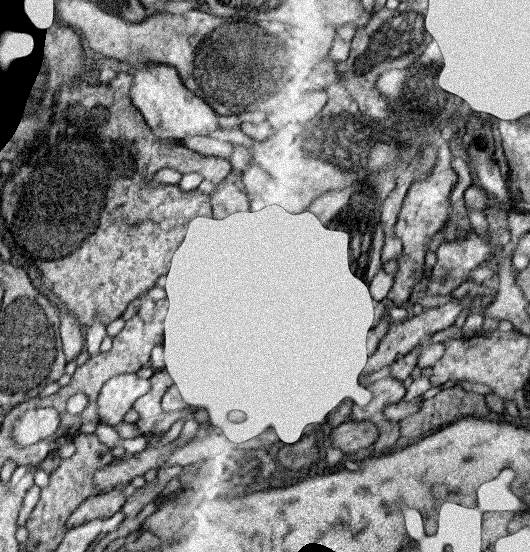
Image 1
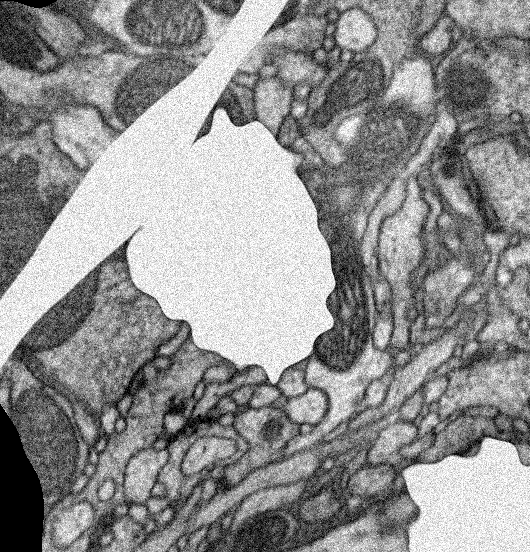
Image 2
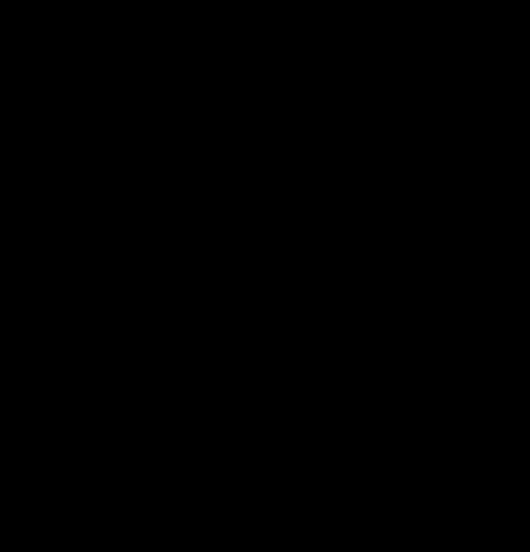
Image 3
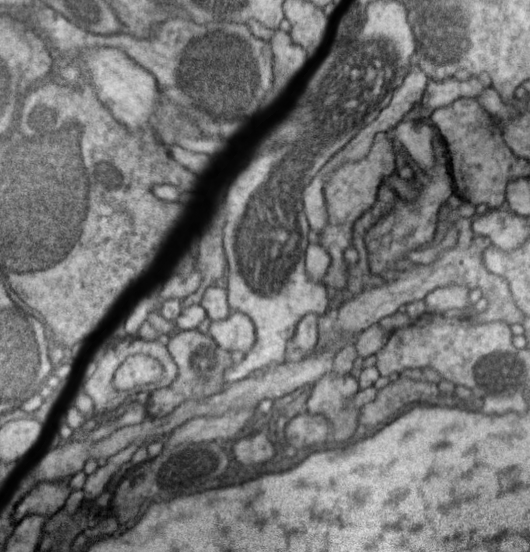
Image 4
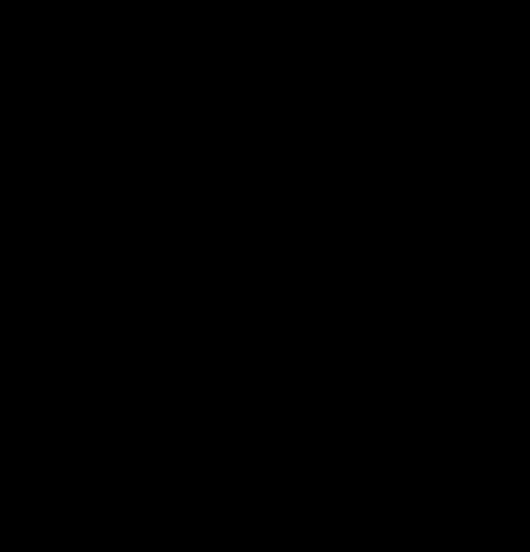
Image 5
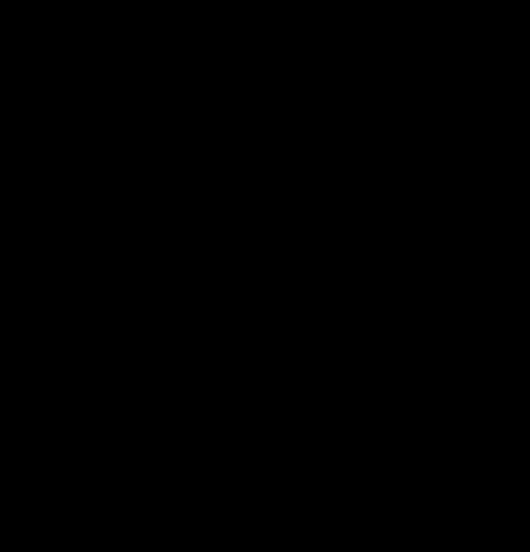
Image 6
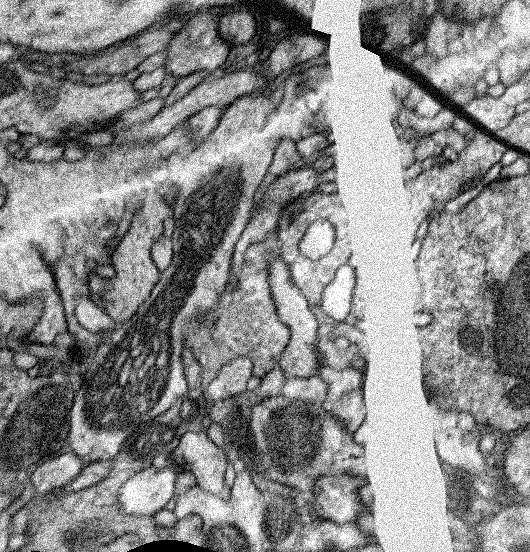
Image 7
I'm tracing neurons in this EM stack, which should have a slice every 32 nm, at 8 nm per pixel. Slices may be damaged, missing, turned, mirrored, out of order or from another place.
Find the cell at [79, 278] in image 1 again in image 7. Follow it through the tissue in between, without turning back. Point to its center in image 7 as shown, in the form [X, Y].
[515, 298]

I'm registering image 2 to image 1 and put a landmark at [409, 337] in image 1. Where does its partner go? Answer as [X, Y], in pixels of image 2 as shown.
[415, 377]

